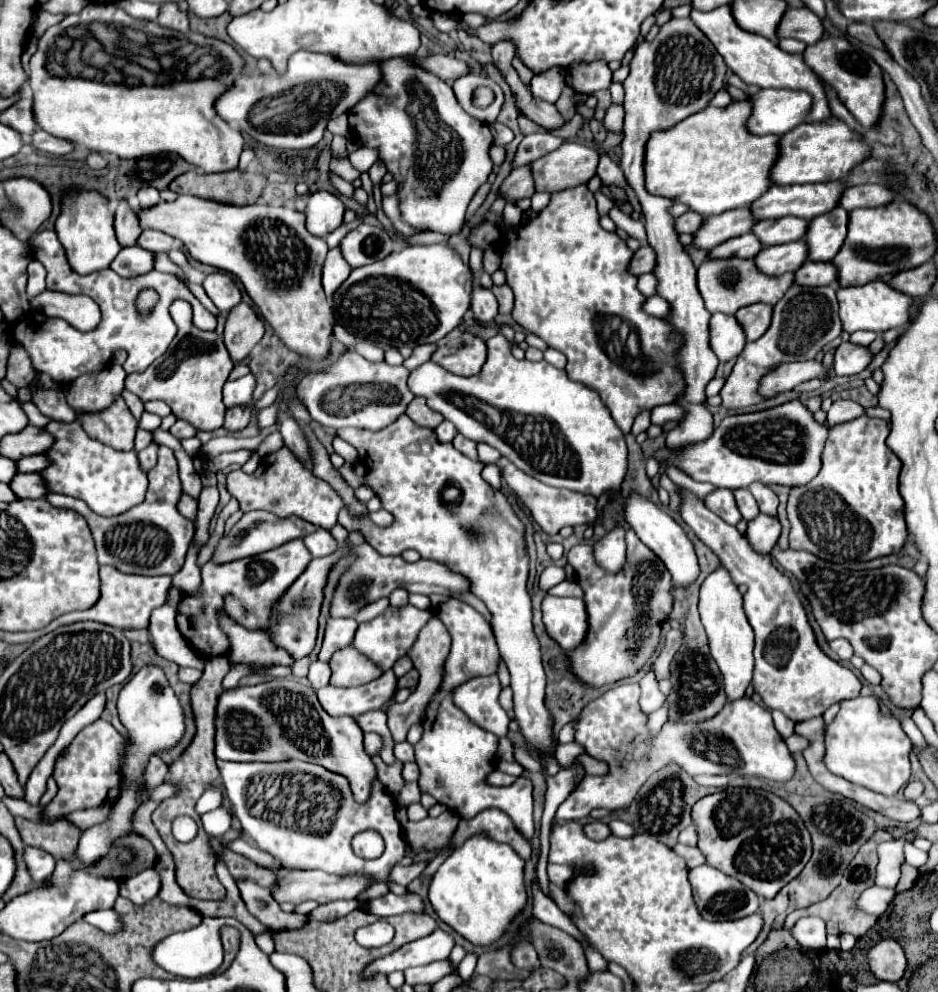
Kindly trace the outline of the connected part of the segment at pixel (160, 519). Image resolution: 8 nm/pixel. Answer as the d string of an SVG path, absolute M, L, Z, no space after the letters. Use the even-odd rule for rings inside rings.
M160 447L158 463L154 469L148 471L148 479L150 479L150 487L146 499L140 505L116 517L100 517L92 513L84 501L60 493L48 493L46 499L54 507L74 509L78 515L86 519L94 537L100 565L112 565L118 571L132 573L132 575L174 575L184 565L186 551L194 537L194 523L182 517L176 509L182 491L178 479L178 463L174 453L168 447Z

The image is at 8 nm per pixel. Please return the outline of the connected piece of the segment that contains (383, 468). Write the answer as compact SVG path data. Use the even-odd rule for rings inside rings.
M400 415L380 431L344 427L336 435L356 447L360 461L366 465L366 475L358 477L346 467L336 471L352 489L360 485L372 489L382 501L382 509L394 515L394 523L382 529L370 517L354 517L342 507L338 523L350 533L362 533L364 541L380 555L400 555L406 549L416 549L424 559L434 559L468 579L470 591L484 601L492 615L490 625L512 677L510 687L514 691L514 711L520 731L528 745L545 753L547 773L557 774L560 770L554 759L557 741L552 741L552 717L544 705L546 675L532 625L532 601L526 591L528 553L524 523L514 513L508 497L482 479L484 465L456 451L452 443L440 443L434 429L418 427L408 415ZM422 441L430 443L430 453L420 451Z

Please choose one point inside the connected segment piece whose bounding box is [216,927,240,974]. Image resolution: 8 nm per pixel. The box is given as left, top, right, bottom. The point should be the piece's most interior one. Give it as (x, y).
(230, 936)

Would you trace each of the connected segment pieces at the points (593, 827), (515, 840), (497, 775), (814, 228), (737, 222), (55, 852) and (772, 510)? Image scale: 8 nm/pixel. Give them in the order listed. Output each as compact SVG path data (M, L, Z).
M592 821L592 823L584 825L584 833L594 841L600 841L600 839L606 839L612 835L610 827L604 821Z
M486 809L478 813L478 817L474 819L460 819L450 843L444 849L454 851L474 835L486 835L492 841L508 843L524 861L530 859L530 853L532 853L530 843L514 829L514 823L506 817L506 813L498 809Z
M494 769L492 773L488 775L486 781L489 784L495 786L507 786L512 784L516 780L516 777L505 774L498 769Z
M836 207L810 221L806 235L810 245L808 261L832 261L836 257L848 233L848 217L850 215L844 207Z
M748 207L724 211L720 215L712 215L704 221L702 229L698 233L694 233L694 245L702 247L702 249L712 249L732 237L750 233L754 225L756 225L756 219Z
M16 817L16 827L26 845L44 849L54 859L72 859L72 855L66 853L74 853L80 837L80 831L64 819L54 823L32 823L28 819Z
M756 481L756 483L752 483L752 485L748 487L748 491L756 497L756 501L758 501L758 505L760 505L760 511L770 513L770 515L776 515L778 497L774 495L774 491L772 491L768 485Z

